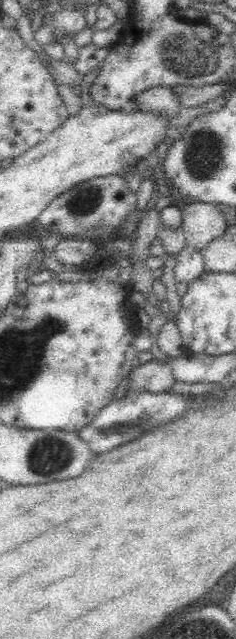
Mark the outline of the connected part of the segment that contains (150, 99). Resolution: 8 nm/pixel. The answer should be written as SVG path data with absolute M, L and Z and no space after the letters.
M156 86L141 91L134 97L140 110L146 113L167 113L167 117L176 117L180 111L178 94L169 87Z

